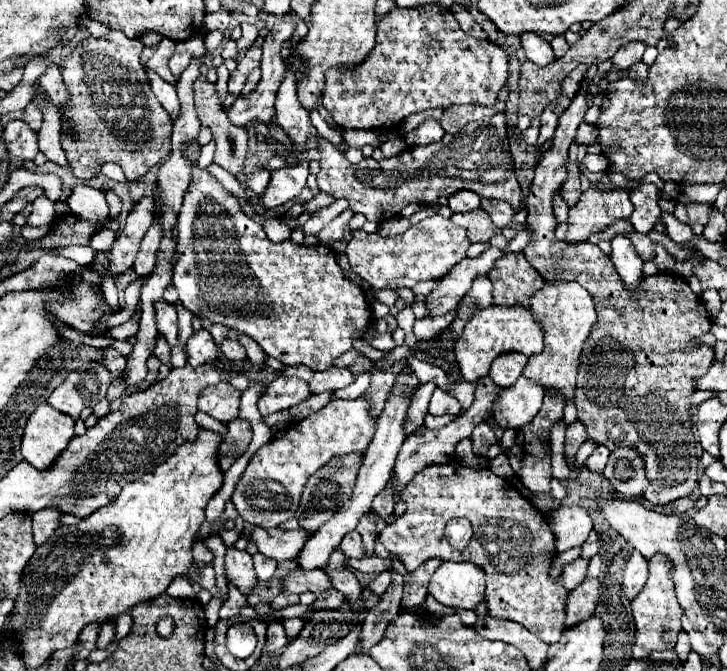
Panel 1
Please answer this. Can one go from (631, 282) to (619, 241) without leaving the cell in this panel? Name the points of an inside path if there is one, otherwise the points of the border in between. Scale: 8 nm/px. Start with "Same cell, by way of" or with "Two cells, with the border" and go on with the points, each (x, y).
Same cell, by way of (625, 265)

